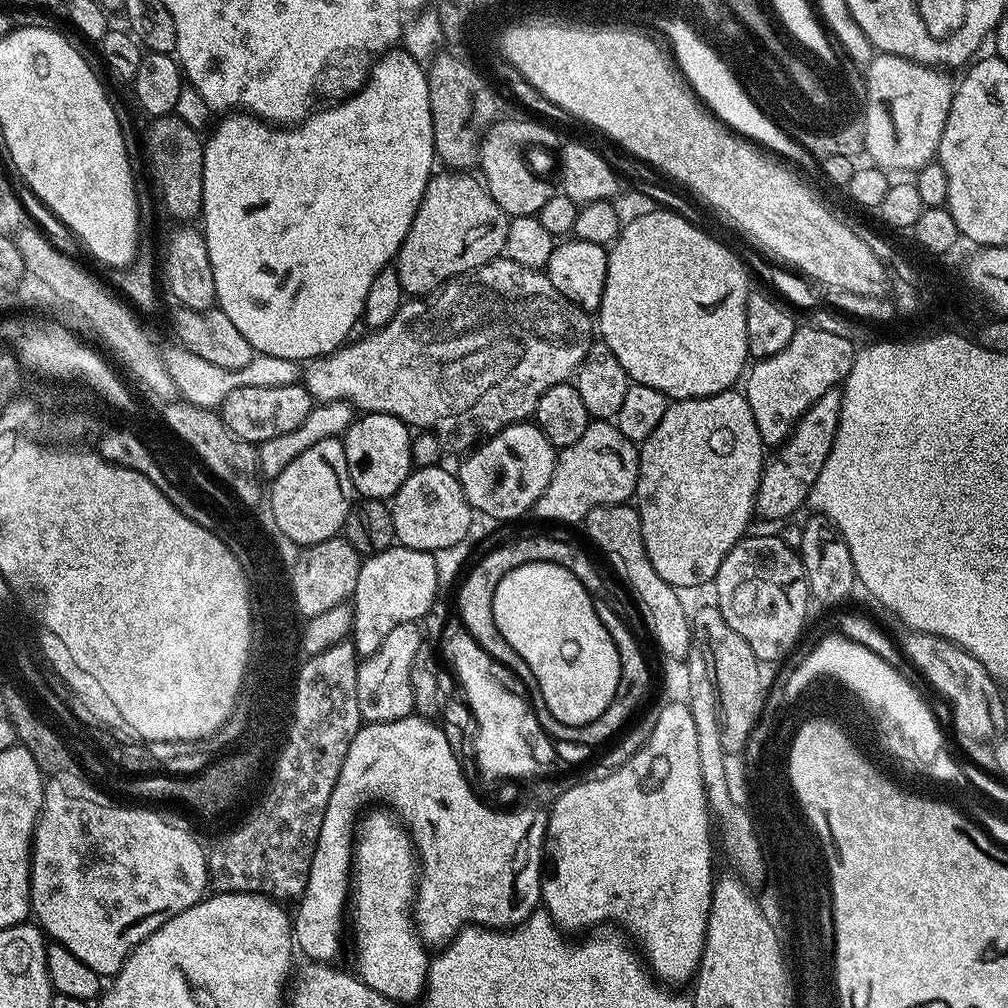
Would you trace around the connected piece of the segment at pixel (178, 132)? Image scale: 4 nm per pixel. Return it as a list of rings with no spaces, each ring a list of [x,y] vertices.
[[[177,115],[157,116],[150,123],[144,144],[148,146],[148,159],[152,178],[158,181],[157,193],[167,212],[178,222],[190,222],[203,211],[202,166],[204,165],[204,143],[201,133],[192,129]]]

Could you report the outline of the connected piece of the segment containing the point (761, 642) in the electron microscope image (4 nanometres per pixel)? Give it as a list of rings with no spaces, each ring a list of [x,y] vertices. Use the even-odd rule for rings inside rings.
[[[745,535],[734,550],[722,558],[714,581],[714,603],[731,628],[750,642],[750,650],[754,650],[759,660],[784,662],[797,651],[796,643],[808,620],[810,593],[804,563],[800,561],[797,549],[786,546],[779,535],[752,535]]]

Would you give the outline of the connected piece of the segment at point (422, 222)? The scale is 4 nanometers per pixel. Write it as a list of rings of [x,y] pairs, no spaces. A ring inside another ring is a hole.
[[[440,170],[428,181],[426,194],[422,194],[422,202],[414,214],[414,222],[410,222],[410,230],[394,261],[398,282],[402,282],[405,297],[427,298],[447,280],[461,276],[463,272],[469,272],[478,266],[486,266],[503,253],[510,218],[500,209],[498,202],[490,198],[483,183],[473,176],[464,170]]]

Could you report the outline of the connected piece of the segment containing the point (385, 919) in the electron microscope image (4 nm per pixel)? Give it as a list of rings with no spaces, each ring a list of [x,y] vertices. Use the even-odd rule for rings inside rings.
[[[380,811],[384,812],[372,812],[359,821],[358,835],[354,840],[350,873],[350,940],[352,936],[352,944],[356,947],[355,975],[366,982],[366,986],[404,1005],[411,1000],[419,1001],[428,986],[430,952],[416,933],[414,919],[418,853],[407,827],[391,811]]]

